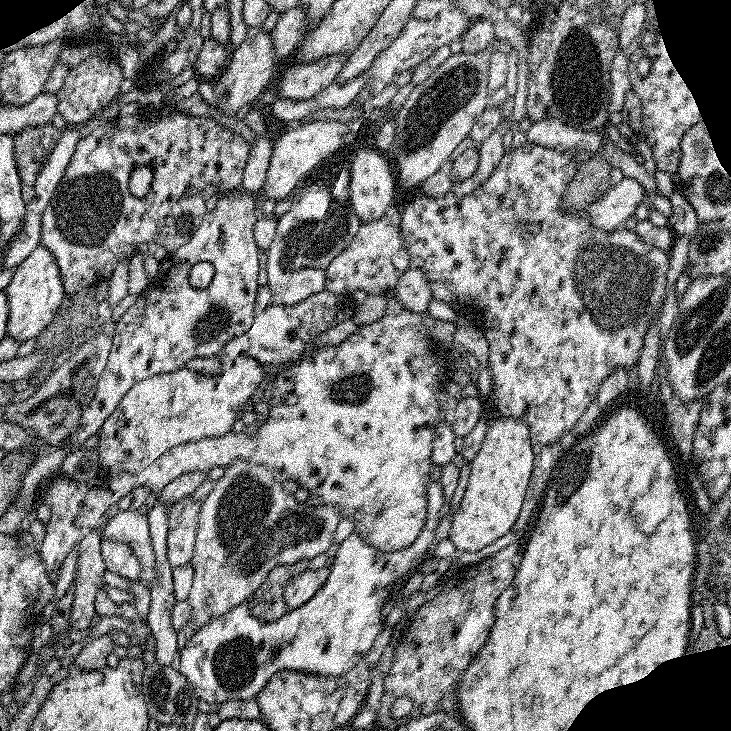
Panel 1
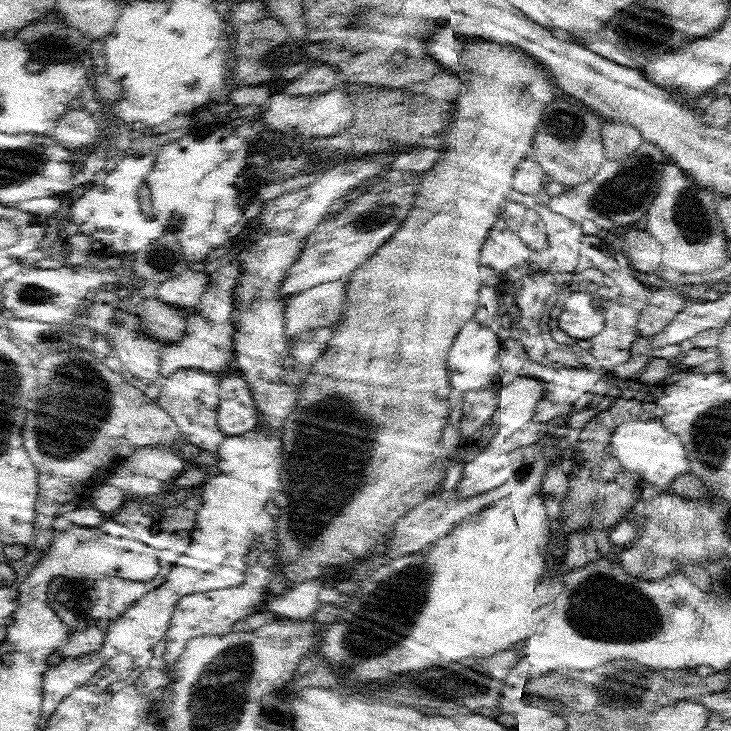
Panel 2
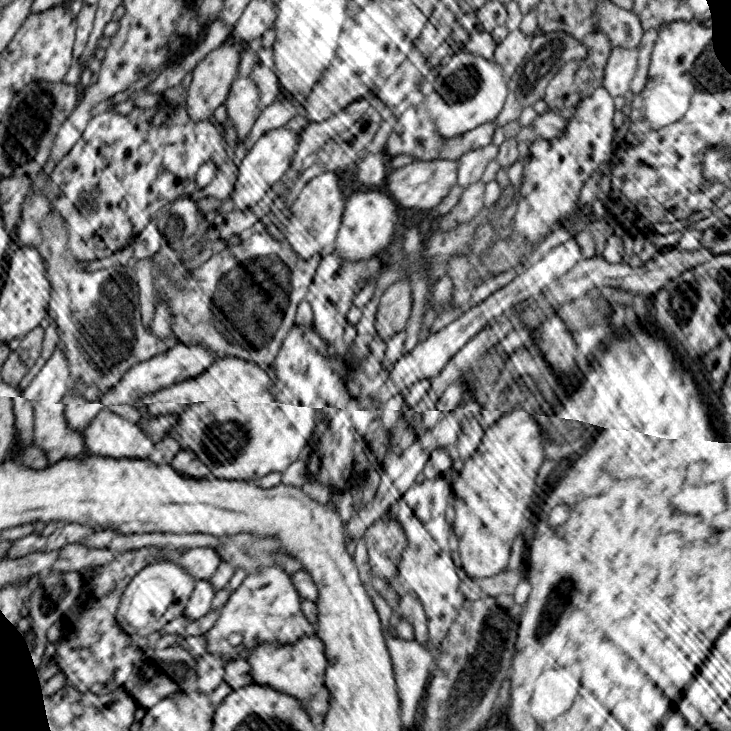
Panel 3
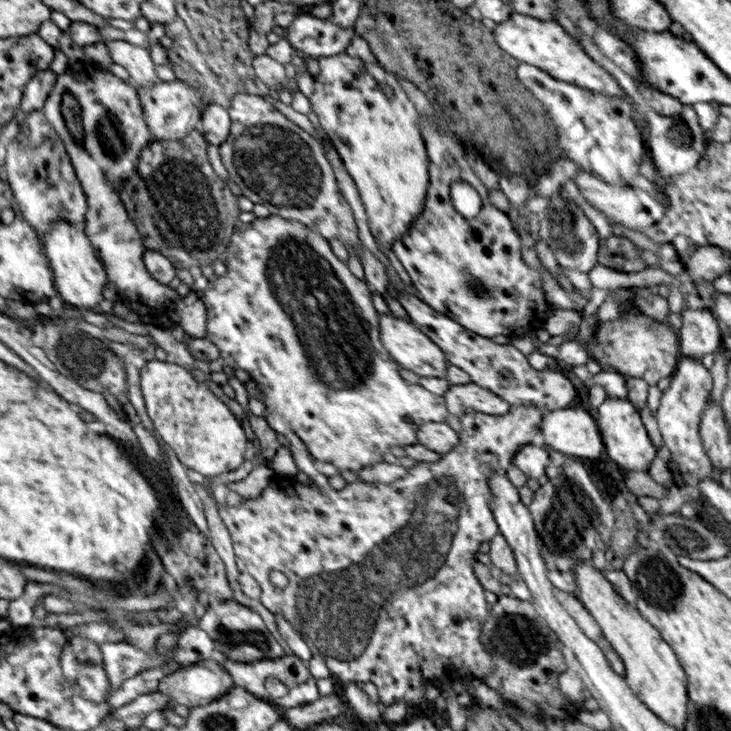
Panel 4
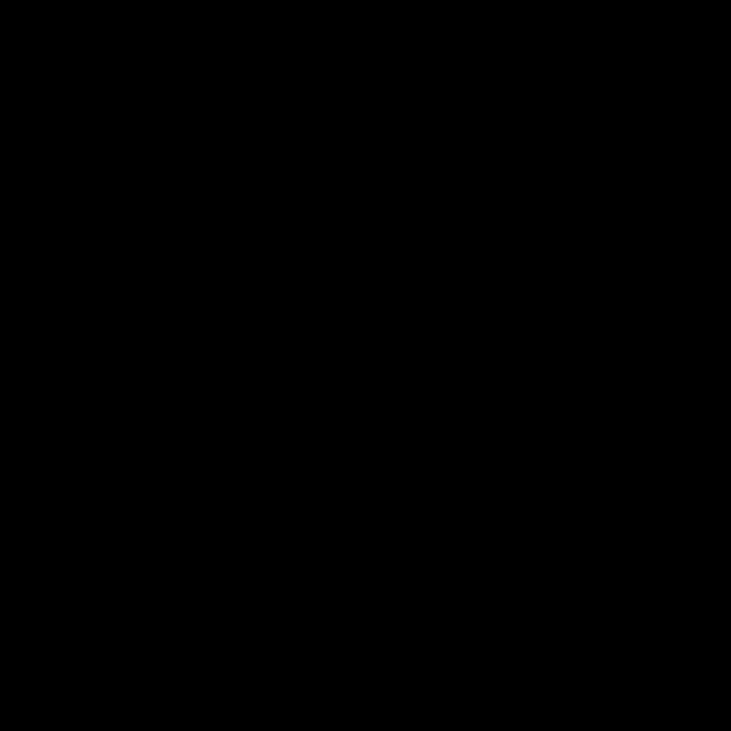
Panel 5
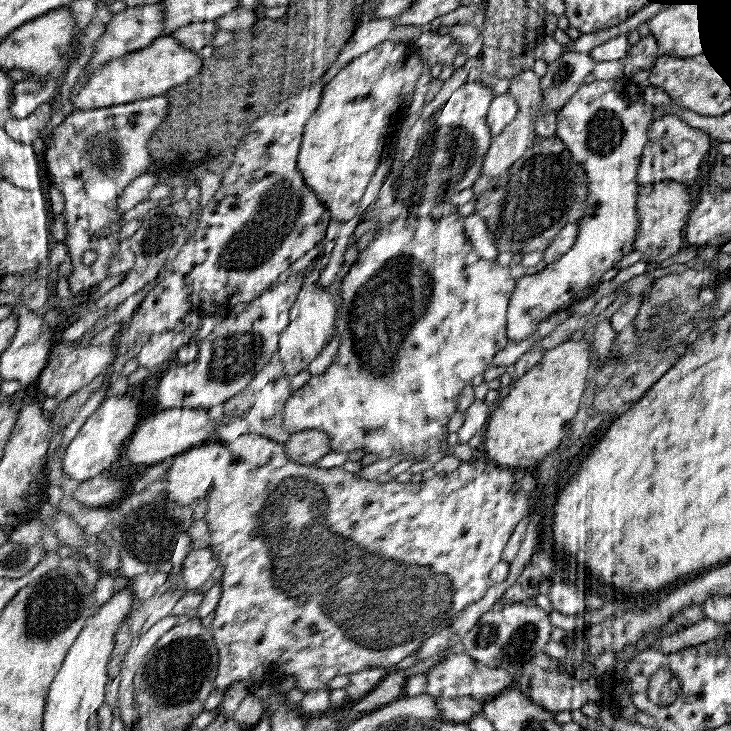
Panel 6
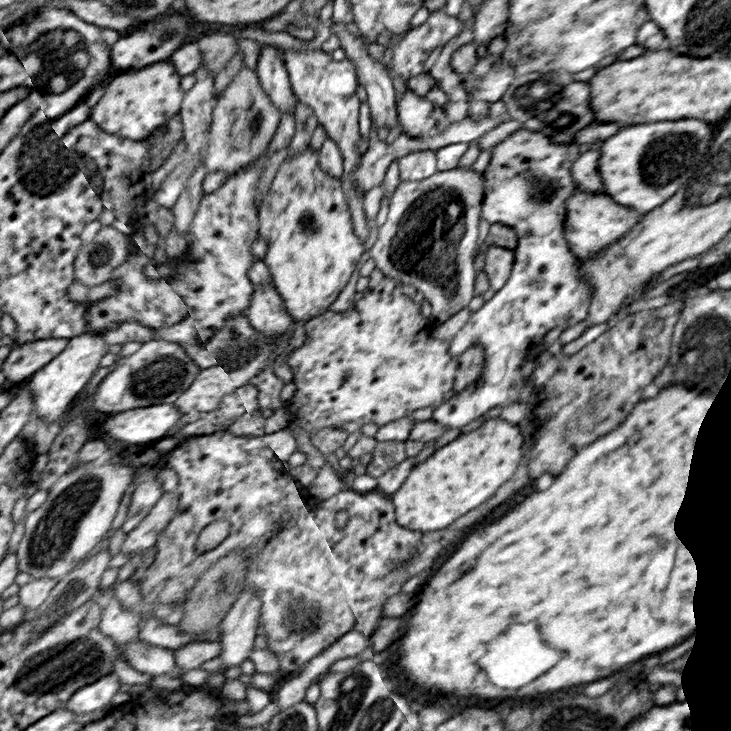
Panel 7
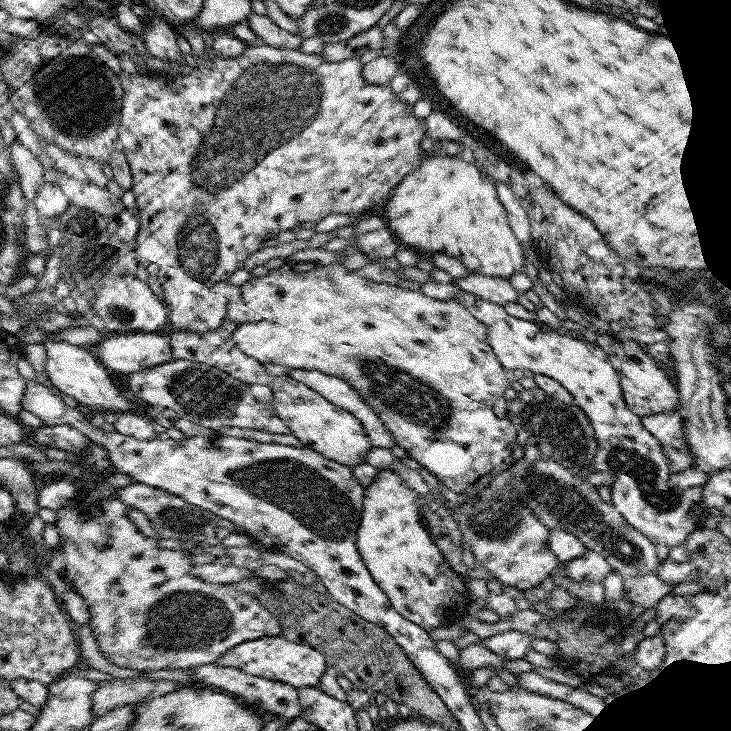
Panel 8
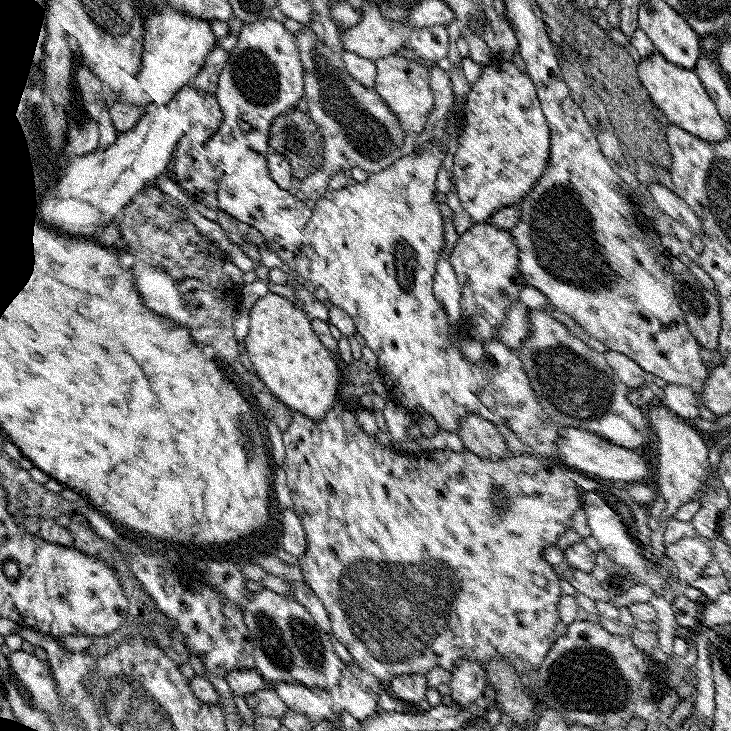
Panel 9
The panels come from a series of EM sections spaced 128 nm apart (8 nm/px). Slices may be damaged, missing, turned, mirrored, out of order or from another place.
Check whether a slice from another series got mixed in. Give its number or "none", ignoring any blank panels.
2

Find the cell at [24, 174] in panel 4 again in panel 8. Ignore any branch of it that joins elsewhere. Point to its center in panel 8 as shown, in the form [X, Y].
[666, 428]

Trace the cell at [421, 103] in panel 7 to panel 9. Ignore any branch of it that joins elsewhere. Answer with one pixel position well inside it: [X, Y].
[432, 13]

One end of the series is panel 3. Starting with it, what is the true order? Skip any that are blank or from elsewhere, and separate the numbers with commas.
3, 7, 1, 9, 8, 6, 4

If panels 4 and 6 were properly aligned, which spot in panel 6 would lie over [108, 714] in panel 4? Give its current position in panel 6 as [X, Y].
[646, 726]

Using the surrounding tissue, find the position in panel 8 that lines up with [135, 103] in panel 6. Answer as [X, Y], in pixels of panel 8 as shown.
[259, 638]

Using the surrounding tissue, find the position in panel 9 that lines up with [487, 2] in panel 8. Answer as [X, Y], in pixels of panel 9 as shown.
[171, 509]

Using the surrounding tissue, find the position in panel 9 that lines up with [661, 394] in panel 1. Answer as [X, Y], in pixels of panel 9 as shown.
[278, 588]

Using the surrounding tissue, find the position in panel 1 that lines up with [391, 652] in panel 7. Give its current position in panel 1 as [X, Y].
[628, 371]

